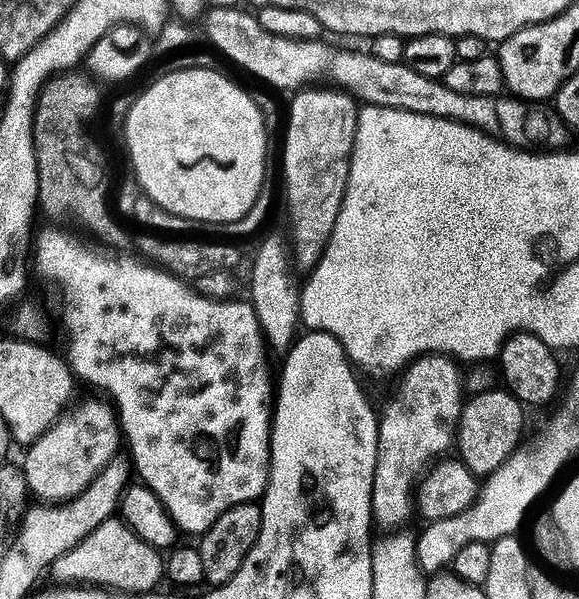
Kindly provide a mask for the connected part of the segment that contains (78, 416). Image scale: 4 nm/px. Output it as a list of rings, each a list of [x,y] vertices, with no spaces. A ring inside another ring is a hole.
[[[106,400],[78,402],[74,411],[59,418],[48,433],[37,439],[34,445],[26,450],[27,458],[21,462],[23,477],[32,498],[49,505],[61,505],[81,496],[94,481],[100,480],[103,468],[115,457],[115,452],[121,449],[121,426],[116,410]]]

